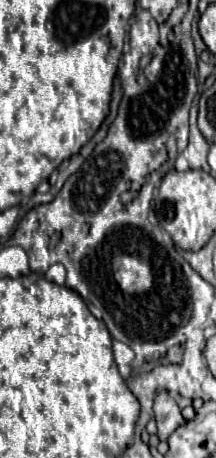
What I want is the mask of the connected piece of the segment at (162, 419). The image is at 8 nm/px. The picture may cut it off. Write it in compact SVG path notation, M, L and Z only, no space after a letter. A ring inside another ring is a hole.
M160 390L154 398L154 414L156 414L156 424L158 424L158 438L160 440L168 440L170 434L184 424L184 418L180 414L178 404L174 402L174 398L166 392Z

